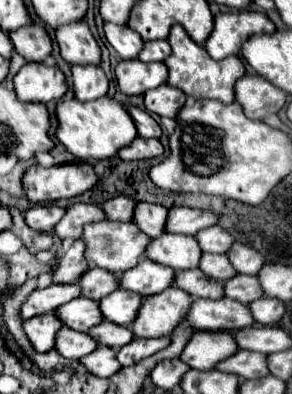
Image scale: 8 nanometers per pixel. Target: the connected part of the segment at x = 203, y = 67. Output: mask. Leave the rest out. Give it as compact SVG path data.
M174 25L168 37L170 45L172 45L172 55L164 61L170 77L168 83L180 91L184 91L186 95L192 95L196 99L218 99L222 103L232 103L234 101L234 83L244 75L244 63L240 61L240 57L226 57L222 61L214 61L204 47L200 47L198 43L194 43L188 33L182 29L182 25Z

